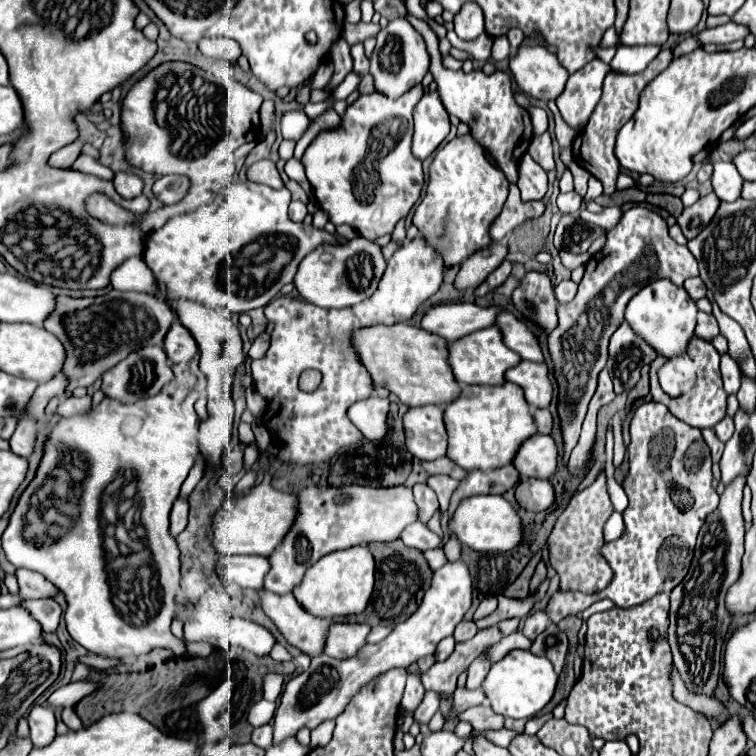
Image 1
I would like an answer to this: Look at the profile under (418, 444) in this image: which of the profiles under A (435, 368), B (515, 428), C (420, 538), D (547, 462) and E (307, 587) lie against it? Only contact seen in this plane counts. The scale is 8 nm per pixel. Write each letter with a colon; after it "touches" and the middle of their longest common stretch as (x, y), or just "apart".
A: touches (427, 404)
B: touches (446, 431)
C: apart
D: apart
E: apart

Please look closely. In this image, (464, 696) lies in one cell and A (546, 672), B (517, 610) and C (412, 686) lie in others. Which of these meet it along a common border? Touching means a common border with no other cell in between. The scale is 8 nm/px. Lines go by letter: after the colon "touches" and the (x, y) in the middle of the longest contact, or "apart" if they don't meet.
A: touches (484, 692)
B: apart
C: apart

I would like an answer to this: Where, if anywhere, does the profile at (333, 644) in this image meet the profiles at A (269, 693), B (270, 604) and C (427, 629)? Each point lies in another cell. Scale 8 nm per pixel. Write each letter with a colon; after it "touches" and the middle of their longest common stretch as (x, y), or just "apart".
A: apart
B: touches (327, 636)
C: touches (346, 658)

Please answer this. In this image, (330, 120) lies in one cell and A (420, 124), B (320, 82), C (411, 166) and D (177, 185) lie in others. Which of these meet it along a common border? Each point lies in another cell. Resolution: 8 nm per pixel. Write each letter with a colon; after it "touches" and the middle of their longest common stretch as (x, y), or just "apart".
A: apart
B: apart
C: touches (318, 134)
D: apart

